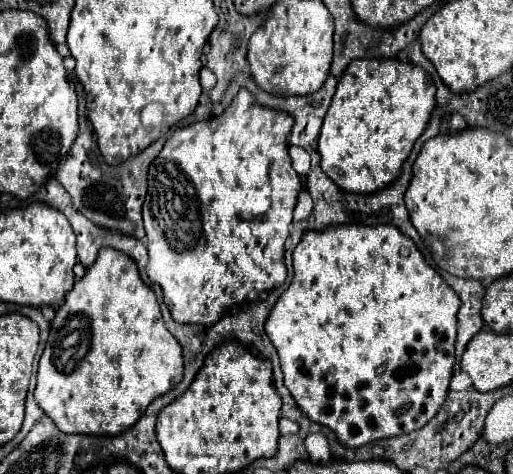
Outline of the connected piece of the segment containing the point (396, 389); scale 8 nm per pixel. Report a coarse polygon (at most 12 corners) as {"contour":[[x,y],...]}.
{"contour":[[393,225],[307,231],[267,317],[345,447],[421,429],[459,295]]}

